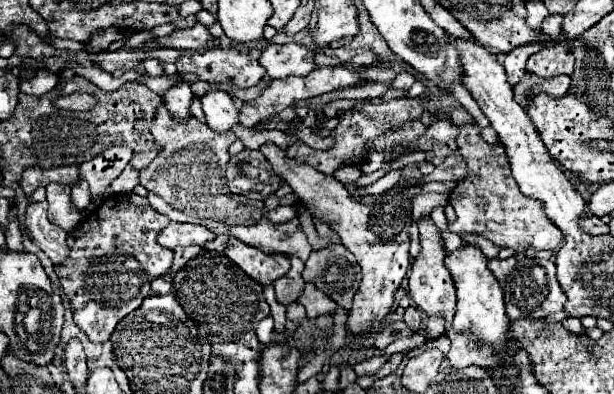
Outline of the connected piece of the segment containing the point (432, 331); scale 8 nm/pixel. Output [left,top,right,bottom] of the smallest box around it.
[426,315,444,337]

